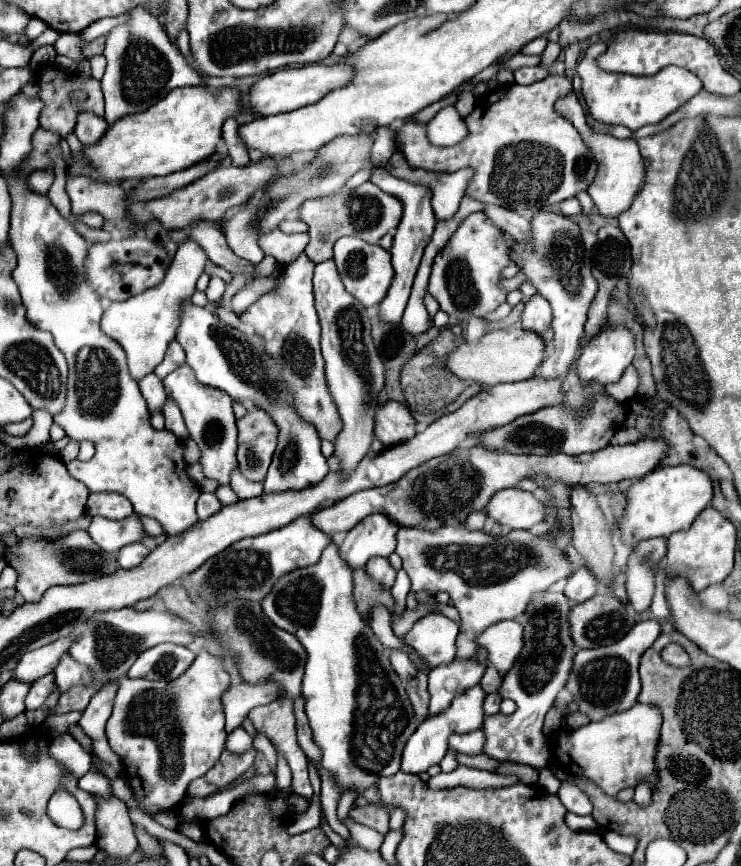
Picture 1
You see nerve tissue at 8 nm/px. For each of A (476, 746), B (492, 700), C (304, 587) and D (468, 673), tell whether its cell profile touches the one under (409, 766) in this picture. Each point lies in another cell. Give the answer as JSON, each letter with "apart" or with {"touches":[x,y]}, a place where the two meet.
{"A":{"touches":[461,733]},"B":{"touches":[482,705]},"C":{"touches":[404,746]},"D":{"touches":[452,699]}}

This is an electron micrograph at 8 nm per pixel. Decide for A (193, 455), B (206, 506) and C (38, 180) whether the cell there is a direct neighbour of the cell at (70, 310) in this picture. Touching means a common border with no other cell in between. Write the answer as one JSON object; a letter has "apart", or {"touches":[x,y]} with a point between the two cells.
{"A":{"touches":[183,454]},"B":{"touches":[195,507]},"C":{"touches":[33,191]}}

